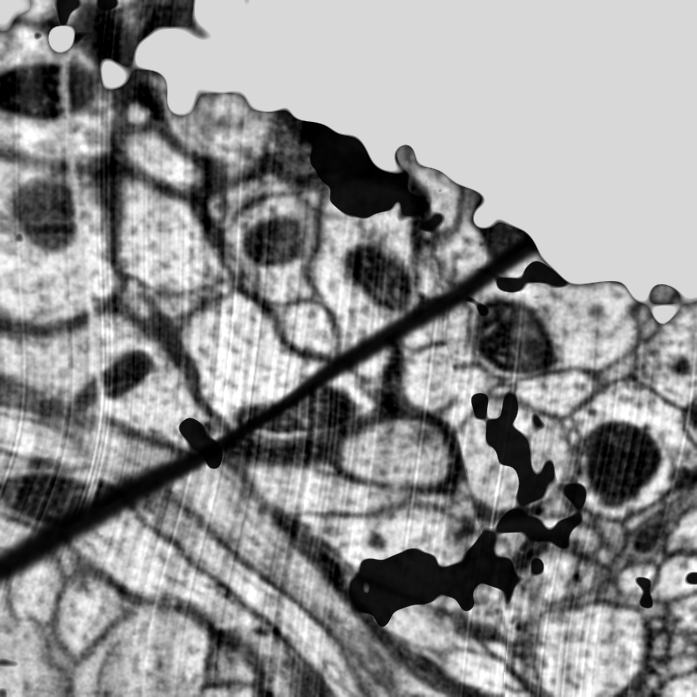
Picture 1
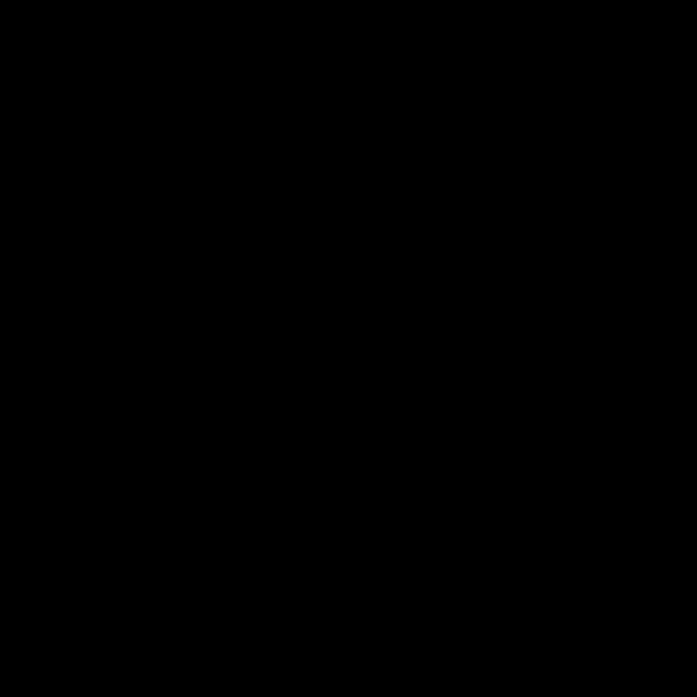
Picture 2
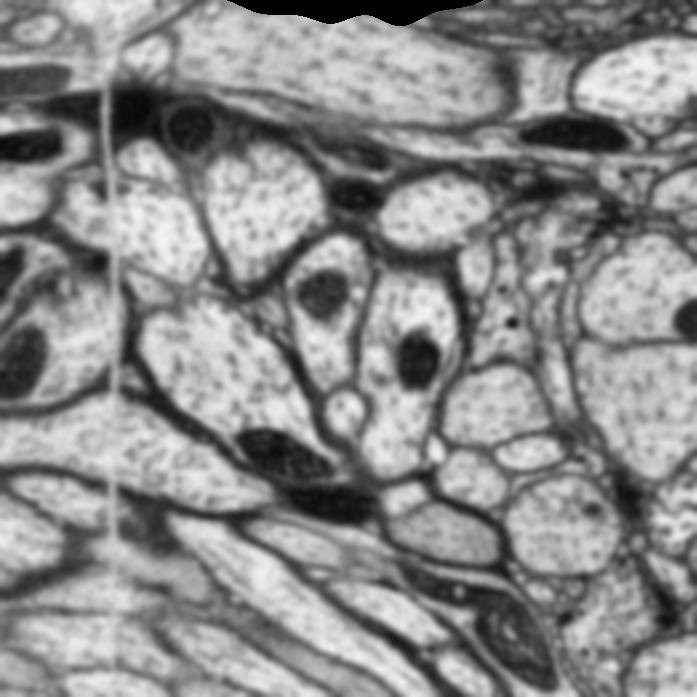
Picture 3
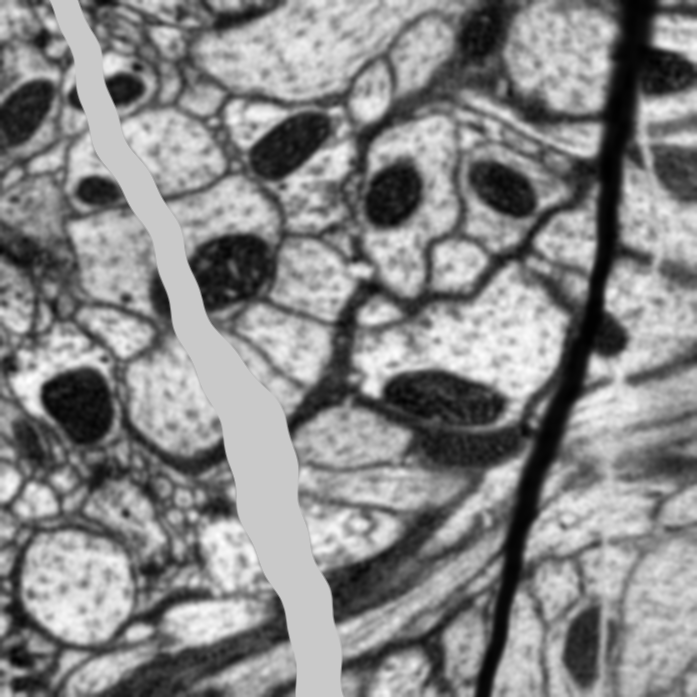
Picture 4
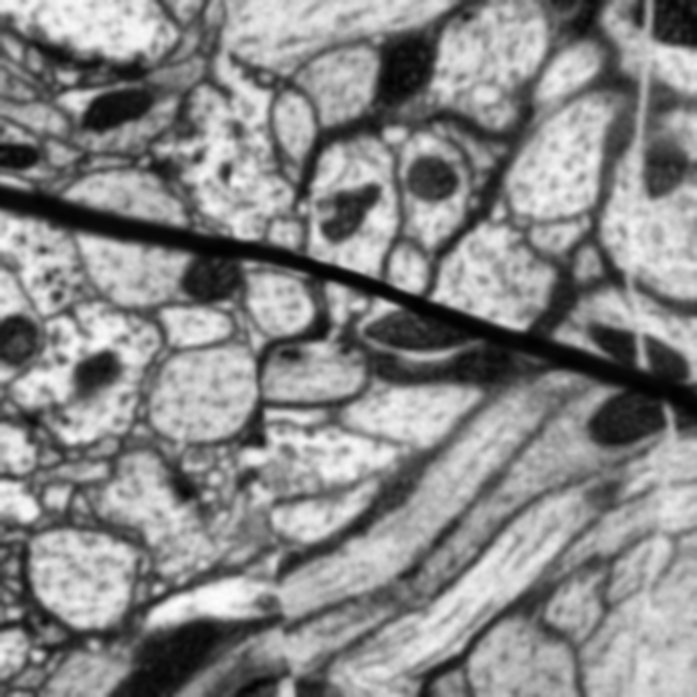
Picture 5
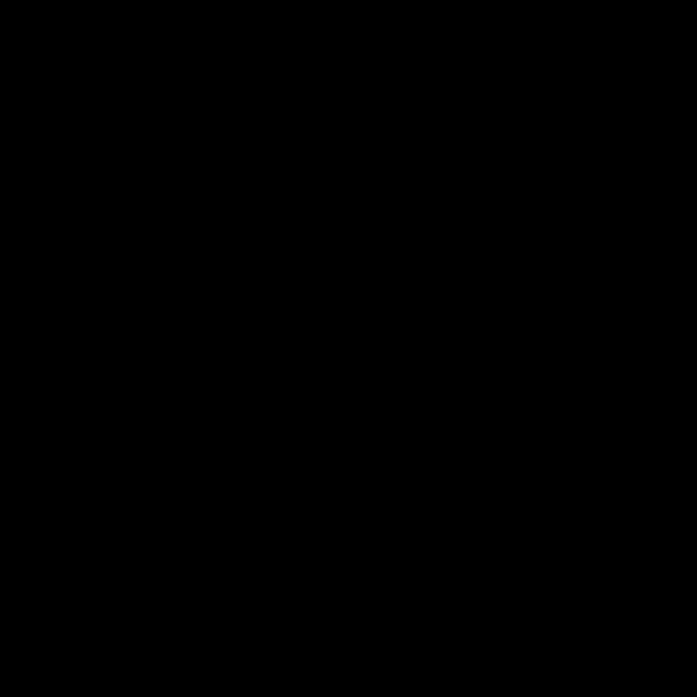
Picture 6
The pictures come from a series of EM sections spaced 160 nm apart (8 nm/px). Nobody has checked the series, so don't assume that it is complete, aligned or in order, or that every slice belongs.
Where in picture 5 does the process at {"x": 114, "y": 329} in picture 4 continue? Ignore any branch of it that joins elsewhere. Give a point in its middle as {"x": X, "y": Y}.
{"x": 188, "y": 327}

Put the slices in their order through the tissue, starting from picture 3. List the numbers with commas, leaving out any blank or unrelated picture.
3, 5, 1, 4

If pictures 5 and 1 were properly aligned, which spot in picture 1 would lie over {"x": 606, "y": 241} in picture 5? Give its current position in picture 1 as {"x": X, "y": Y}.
{"x": 109, "y": 293}

